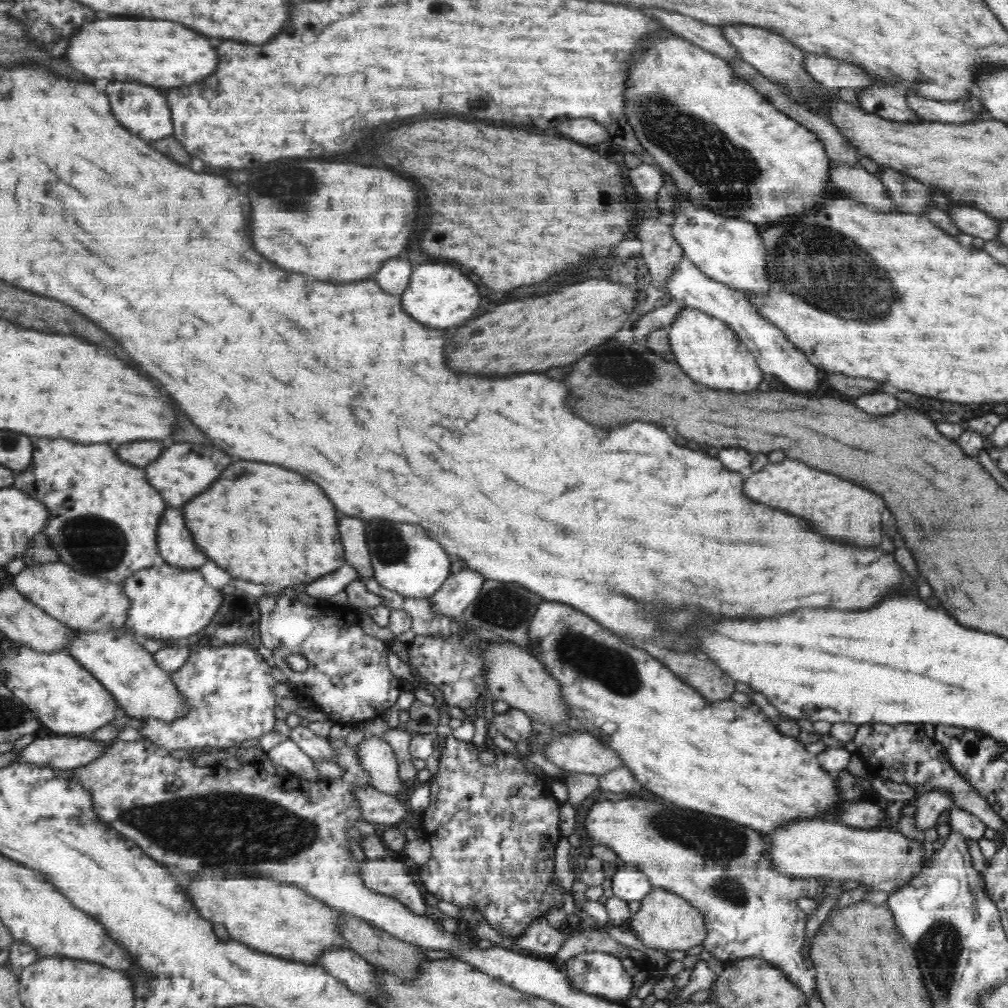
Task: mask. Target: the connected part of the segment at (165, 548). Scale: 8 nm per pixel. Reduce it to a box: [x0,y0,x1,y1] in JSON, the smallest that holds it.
[157,510,206,568]

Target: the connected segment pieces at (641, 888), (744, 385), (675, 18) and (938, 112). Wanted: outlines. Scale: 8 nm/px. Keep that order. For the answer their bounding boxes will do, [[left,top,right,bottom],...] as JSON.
[[611,864,654,903],[668,307,762,392],[650,8,740,62],[906,94,982,124]]

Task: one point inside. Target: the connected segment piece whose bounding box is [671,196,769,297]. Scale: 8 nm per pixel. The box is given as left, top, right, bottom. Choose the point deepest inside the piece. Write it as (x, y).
(728, 250)

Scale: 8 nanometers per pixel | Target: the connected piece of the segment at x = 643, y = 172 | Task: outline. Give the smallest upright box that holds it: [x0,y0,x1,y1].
[628,164,664,204]

